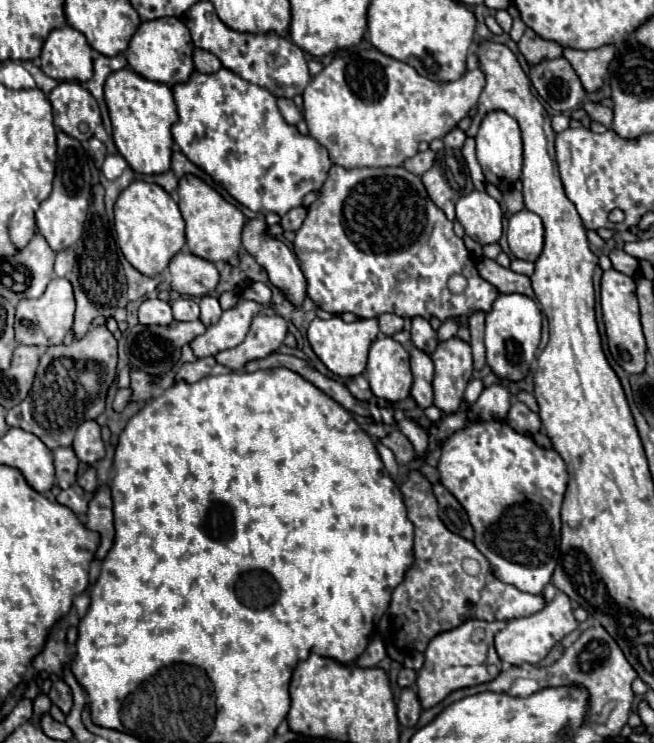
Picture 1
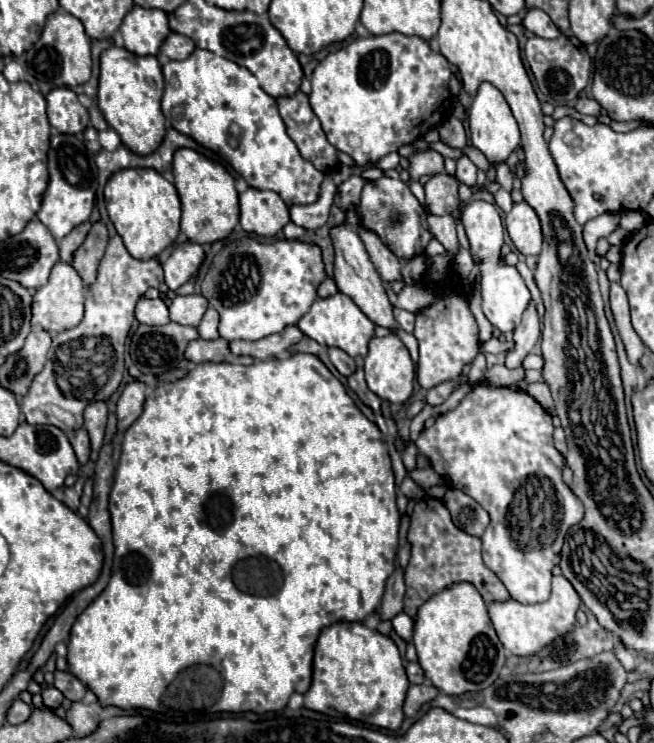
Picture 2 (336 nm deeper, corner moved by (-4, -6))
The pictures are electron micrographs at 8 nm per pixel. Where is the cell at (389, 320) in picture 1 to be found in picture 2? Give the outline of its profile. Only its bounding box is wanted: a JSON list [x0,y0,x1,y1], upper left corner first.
[395,309,415,333]

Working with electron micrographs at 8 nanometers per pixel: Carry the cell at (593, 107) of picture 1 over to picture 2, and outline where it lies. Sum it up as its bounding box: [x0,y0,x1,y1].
[575,97,601,117]

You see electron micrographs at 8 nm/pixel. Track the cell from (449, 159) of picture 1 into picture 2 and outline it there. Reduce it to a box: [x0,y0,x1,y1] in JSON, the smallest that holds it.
[425,173,459,215]

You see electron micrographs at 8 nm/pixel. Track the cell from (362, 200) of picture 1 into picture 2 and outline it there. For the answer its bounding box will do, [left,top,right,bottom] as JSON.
[357,175,433,261]

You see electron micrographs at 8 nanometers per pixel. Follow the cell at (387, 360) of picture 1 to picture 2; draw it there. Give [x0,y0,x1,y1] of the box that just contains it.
[363,333,415,403]

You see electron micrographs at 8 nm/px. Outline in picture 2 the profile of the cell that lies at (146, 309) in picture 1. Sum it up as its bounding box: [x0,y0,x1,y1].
[135,297,169,325]

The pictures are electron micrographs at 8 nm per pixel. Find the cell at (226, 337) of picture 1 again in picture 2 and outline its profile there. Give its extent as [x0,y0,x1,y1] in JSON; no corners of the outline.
[201,237,325,341]

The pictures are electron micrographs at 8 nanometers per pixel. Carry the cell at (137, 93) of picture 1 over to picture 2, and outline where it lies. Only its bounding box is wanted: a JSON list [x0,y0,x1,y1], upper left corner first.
[97,47,165,155]

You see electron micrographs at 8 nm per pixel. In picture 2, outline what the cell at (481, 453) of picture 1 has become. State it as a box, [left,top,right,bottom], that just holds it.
[417,383,583,605]

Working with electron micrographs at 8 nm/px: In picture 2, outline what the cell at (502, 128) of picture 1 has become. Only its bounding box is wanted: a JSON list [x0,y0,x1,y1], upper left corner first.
[469,83,519,165]

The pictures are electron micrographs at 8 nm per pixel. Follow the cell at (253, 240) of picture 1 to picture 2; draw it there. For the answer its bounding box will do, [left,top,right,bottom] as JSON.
[239,189,289,237]

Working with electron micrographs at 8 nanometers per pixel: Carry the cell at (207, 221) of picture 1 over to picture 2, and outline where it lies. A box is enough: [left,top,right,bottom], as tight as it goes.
[173,149,239,245]

